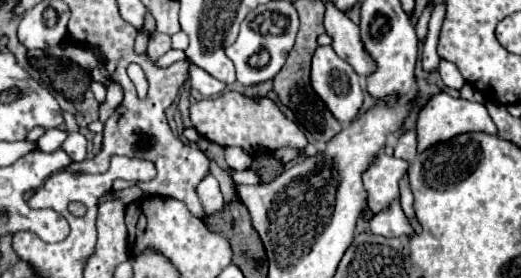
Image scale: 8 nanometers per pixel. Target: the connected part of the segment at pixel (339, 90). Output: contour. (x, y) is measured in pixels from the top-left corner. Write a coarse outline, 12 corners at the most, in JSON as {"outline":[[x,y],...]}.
{"outline":[[317,47],[311,85],[345,125],[363,105],[359,75]]}

